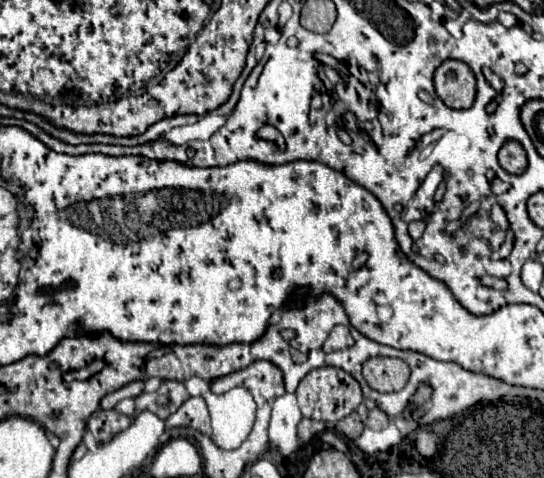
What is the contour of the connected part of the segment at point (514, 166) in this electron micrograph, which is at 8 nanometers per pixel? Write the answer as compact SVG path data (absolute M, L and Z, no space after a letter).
M508 140L500 152L498 152L498 162L500 166L510 172L510 174L520 174L524 172L524 168L528 166L528 160L526 160L526 152L522 148L520 142L516 140Z

